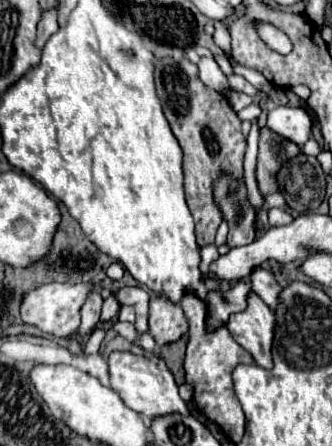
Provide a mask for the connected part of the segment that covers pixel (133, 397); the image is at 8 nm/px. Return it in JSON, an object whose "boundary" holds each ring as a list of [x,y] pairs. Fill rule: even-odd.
{"boundary":[[[113,351],[109,355],[107,363],[109,363],[111,389],[123,399],[123,403],[129,409],[133,409],[139,415],[145,415],[149,419],[171,415],[171,413],[189,415],[185,401],[179,397],[173,373],[163,363],[157,363],[157,361],[151,361],[143,355],[133,355],[127,351]]]}

